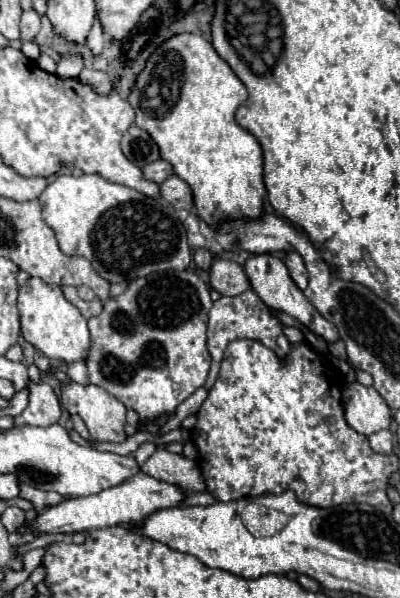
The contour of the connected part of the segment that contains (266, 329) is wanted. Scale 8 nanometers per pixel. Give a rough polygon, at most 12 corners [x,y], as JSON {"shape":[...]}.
{"shape":[[249,288],[221,296],[207,326],[211,388],[231,340],[263,342],[279,358],[291,344],[283,326],[305,327],[269,308]]}

